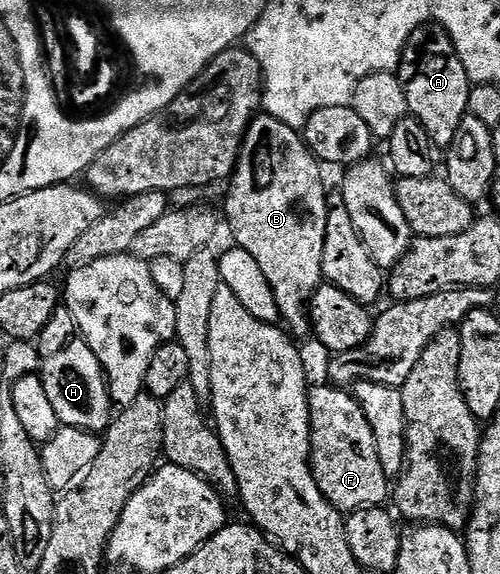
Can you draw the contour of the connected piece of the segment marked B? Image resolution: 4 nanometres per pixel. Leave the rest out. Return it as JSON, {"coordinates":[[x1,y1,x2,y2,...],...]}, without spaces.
{"coordinates":[[264,112,258,113,245,133,231,179,233,187,225,198,225,214,223,210,224,221,225,218,229,221,229,230,233,233,232,241,255,256,263,276,267,276,267,284,271,284,271,292,275,292,275,304,279,304,284,329,297,340,310,337,309,301,323,282,323,240,327,236,327,212,331,202,325,199,321,170,322,163,309,151,298,131,283,124,283,120,275,120]]}

